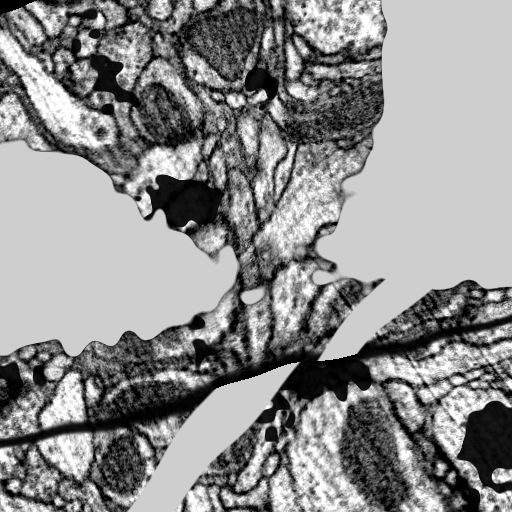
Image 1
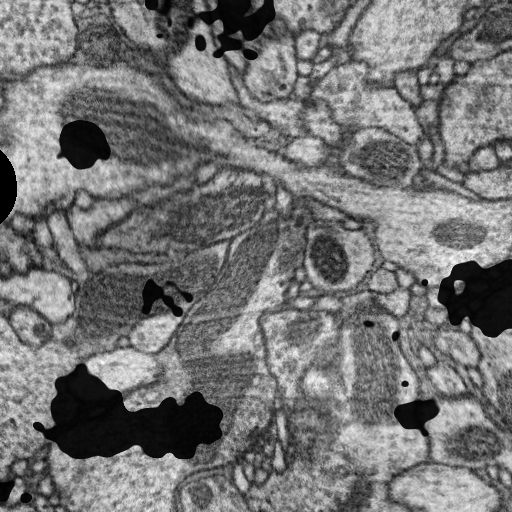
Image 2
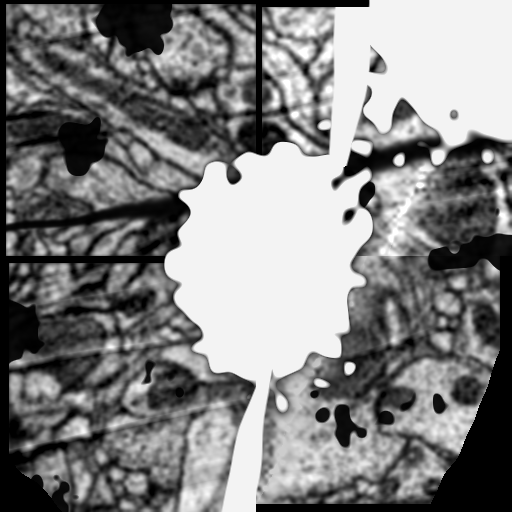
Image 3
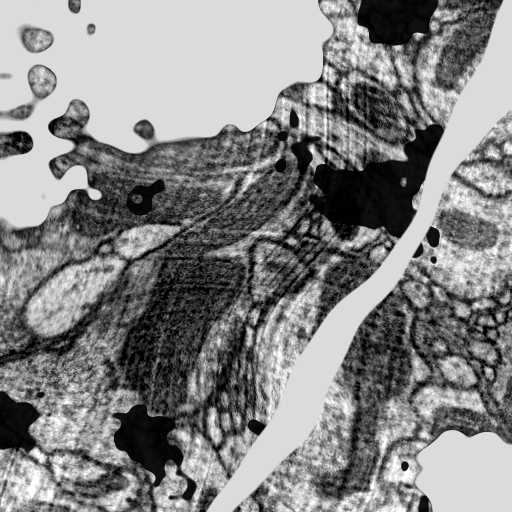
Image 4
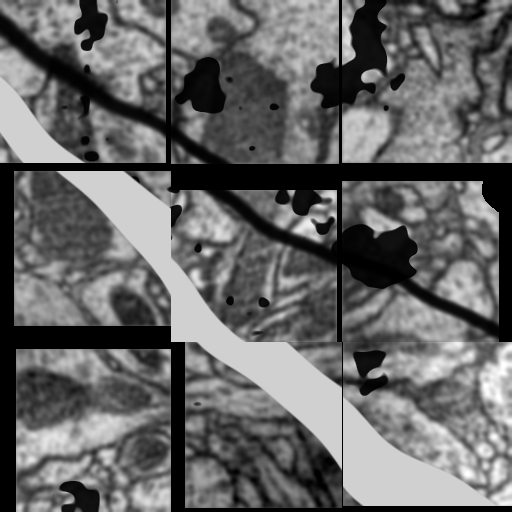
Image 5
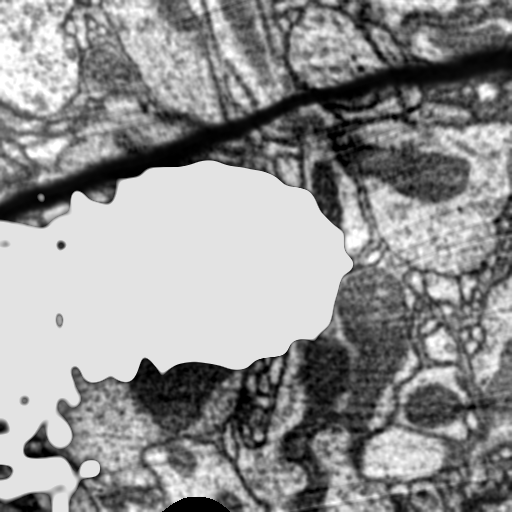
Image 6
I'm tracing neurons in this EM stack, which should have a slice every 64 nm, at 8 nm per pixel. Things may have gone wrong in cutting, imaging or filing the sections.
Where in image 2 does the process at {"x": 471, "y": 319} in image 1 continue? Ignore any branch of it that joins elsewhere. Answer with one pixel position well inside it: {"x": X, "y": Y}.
{"x": 355, "y": 104}

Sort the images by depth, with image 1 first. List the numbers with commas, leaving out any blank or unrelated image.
1, 3, 6, 5, 4, 2

